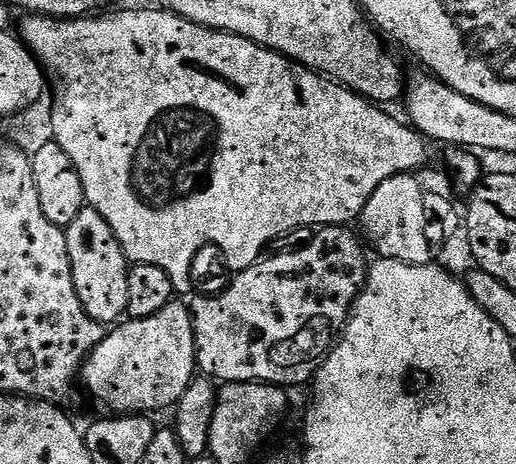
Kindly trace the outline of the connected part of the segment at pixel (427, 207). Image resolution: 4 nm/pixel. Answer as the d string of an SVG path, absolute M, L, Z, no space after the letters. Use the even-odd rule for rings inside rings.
M426 168L415 173L400 173L382 182L363 207L358 218L361 235L381 259L406 262L410 265L433 263L446 240L461 229L462 218L451 200L453 183L445 174Z

